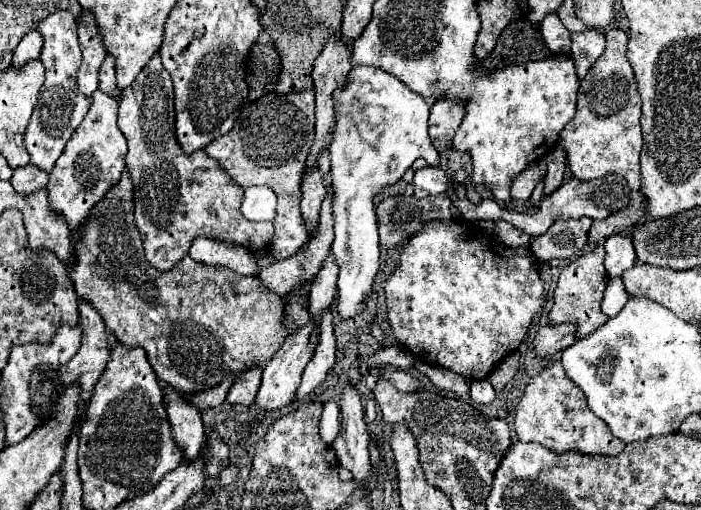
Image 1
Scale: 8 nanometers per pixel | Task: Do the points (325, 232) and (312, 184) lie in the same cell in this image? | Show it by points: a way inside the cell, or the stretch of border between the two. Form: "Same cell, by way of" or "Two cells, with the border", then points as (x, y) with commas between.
Two cells, with the border (308, 240), (311, 240), (317, 234), (318, 231), (320, 208), (323, 199), (325, 199), (326, 197), (327, 180)

